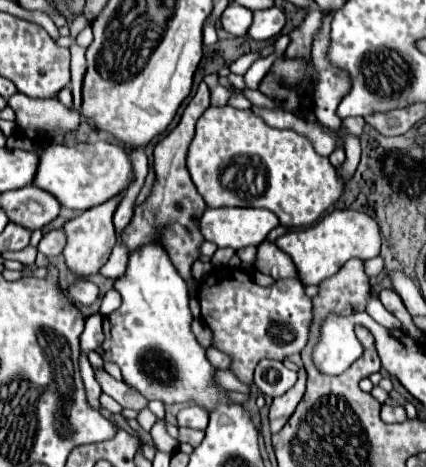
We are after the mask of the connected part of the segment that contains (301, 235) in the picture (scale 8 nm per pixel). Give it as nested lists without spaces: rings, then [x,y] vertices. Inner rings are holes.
[[[334,209],[314,225],[278,237],[276,245],[294,261],[300,283],[318,285],[320,281],[334,275],[348,259],[358,257],[364,261],[376,257],[380,253],[380,231],[378,223],[374,223],[374,219],[370,219],[366,213],[352,209]]]

